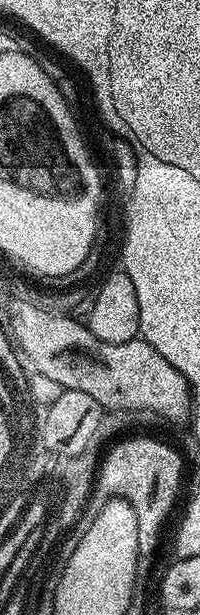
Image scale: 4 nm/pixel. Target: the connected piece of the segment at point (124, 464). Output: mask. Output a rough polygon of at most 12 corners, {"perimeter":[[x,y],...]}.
{"perimeter":[[131,436],[102,457],[89,504],[127,500],[139,555],[179,496],[183,460],[173,445]]}

